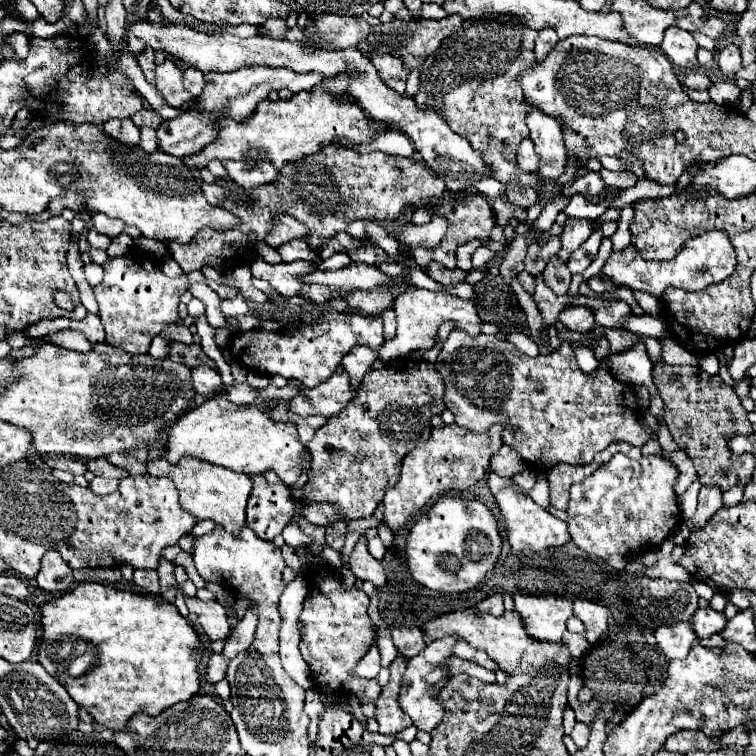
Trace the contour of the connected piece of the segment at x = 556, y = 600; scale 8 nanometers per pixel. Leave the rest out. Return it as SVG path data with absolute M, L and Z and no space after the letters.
M514 595L516 611L522 615L522 621L526 625L528 635L532 635L538 641L560 641L566 631L566 621L572 615L572 601L564 597L554 595Z

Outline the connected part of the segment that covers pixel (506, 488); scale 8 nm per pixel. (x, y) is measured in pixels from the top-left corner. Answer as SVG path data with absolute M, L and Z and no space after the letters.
M488 471L488 487L500 507L502 513L502 521L504 521L504 529L506 529L506 537L510 541L510 547L514 551L542 551L544 547L558 547L570 541L570 533L564 521L556 519L554 515L550 515L548 511L544 511L542 507L538 507L530 495L524 495L522 489L518 487L518 483L514 479L508 477L500 477L494 471Z

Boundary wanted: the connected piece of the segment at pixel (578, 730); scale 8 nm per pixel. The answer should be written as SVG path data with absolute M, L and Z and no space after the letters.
M578 721L578 723L574 725L574 731L572 731L572 735L570 735L570 737L572 737L572 739L574 739L574 743L578 745L578 749L580 749L580 747L584 747L584 745L588 743L588 725Z

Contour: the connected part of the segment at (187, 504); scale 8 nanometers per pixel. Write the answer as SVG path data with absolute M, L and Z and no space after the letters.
M164 451L158 459L148 459L146 467L152 477L168 477L176 483L180 491L182 509L190 511L196 519L212 519L220 523L228 533L238 535L238 531L246 525L246 503L252 491L252 483L246 473L230 471L226 467L216 467L214 463L204 463L200 459L184 457L178 463L168 463L164 459Z

